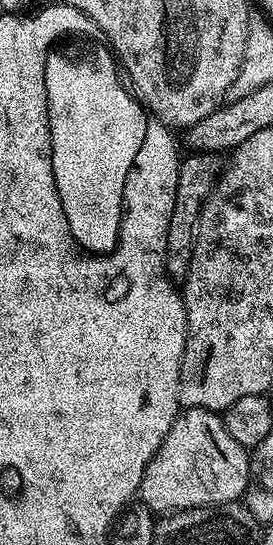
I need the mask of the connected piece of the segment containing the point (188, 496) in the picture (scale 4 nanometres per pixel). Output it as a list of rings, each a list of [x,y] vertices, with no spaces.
[[[187,408],[175,419],[169,436],[147,465],[138,497],[152,515],[170,516],[180,510],[234,503],[248,493],[250,478],[248,447],[233,440],[226,421],[216,411]]]

